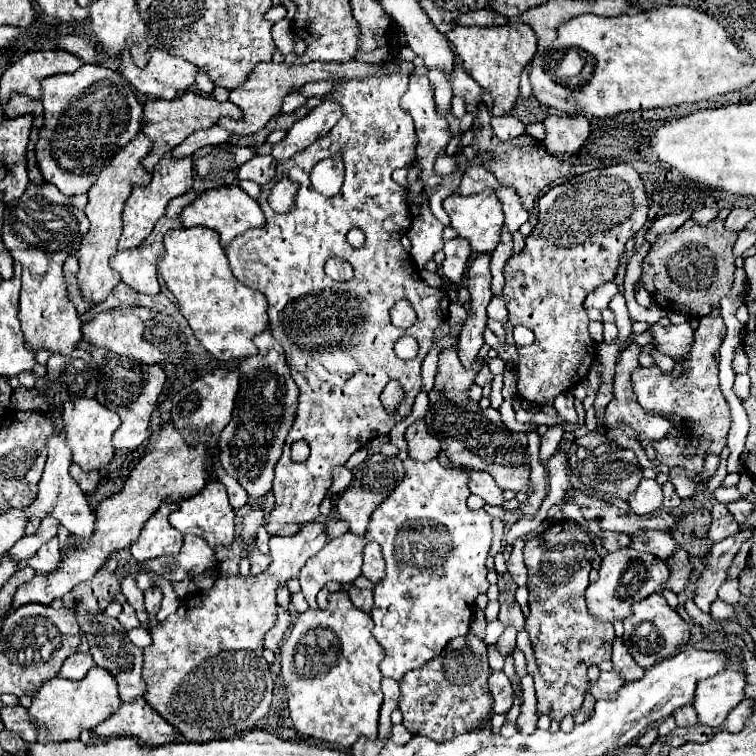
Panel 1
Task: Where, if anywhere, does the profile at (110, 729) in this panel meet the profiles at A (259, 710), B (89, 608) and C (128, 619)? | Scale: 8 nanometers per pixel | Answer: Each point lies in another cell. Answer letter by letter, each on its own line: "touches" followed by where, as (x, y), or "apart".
A: touches (163, 717)
B: touches (134, 701)
C: apart

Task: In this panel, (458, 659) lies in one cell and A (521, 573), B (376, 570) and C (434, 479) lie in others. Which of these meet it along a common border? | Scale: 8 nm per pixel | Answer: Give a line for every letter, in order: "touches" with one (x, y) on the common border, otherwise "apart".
A: apart
B: apart
C: touches (435, 656)

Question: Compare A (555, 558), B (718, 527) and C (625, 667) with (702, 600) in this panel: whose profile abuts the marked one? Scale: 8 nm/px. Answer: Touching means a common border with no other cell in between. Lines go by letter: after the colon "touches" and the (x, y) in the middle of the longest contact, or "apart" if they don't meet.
A: apart
B: touches (725, 537)
C: apart

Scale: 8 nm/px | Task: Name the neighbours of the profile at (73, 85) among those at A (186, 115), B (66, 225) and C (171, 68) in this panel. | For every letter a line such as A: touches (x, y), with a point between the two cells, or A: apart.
A: touches (143, 117)
B: touches (57, 188)
C: touches (128, 81)

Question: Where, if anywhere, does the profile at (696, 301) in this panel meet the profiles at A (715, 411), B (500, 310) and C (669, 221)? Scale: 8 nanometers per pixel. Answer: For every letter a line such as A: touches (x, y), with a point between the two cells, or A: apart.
A: touches (708, 313)
B: apart
C: touches (670, 231)

